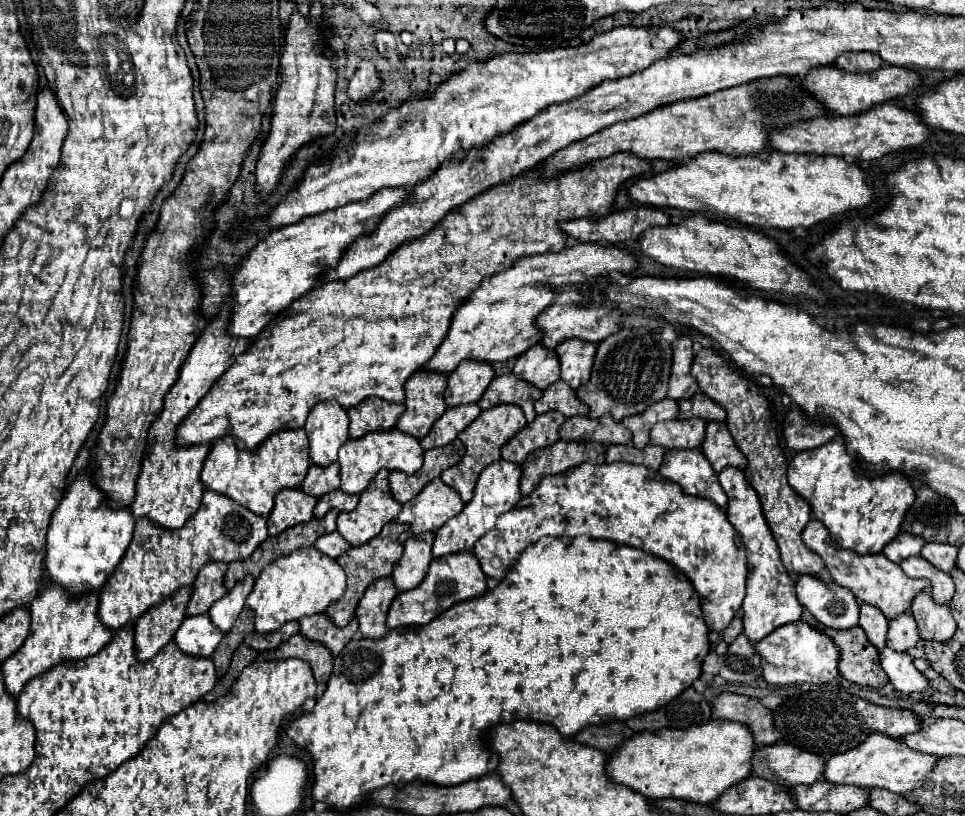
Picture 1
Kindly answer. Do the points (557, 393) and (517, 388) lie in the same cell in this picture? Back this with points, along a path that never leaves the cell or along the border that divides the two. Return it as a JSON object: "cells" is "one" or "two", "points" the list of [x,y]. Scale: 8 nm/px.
{"cells":"two","points":[[537,415],[534,408],[534,404],[542,397],[543,391]]}

